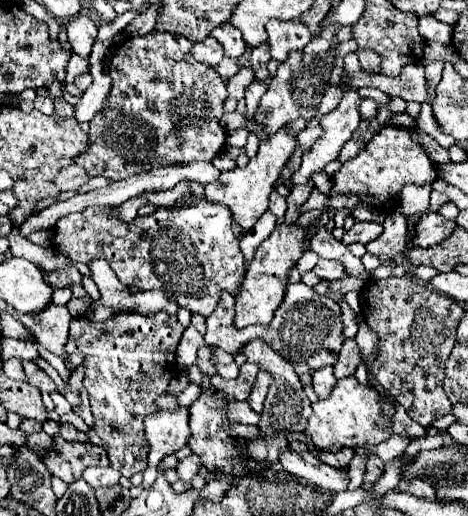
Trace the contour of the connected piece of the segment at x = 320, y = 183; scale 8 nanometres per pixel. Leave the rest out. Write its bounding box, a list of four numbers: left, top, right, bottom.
[312,171,332,195]

